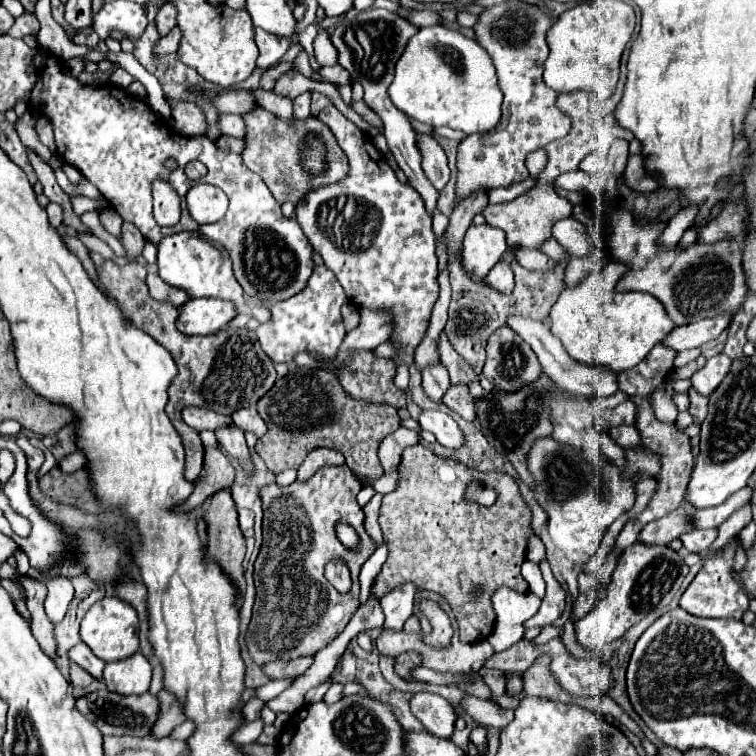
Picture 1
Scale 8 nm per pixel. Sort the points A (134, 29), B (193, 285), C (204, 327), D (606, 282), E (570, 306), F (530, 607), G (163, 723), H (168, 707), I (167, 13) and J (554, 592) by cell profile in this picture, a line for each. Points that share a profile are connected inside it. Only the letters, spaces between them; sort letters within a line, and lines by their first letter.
A
B
C
D E
F
G H
I
J

